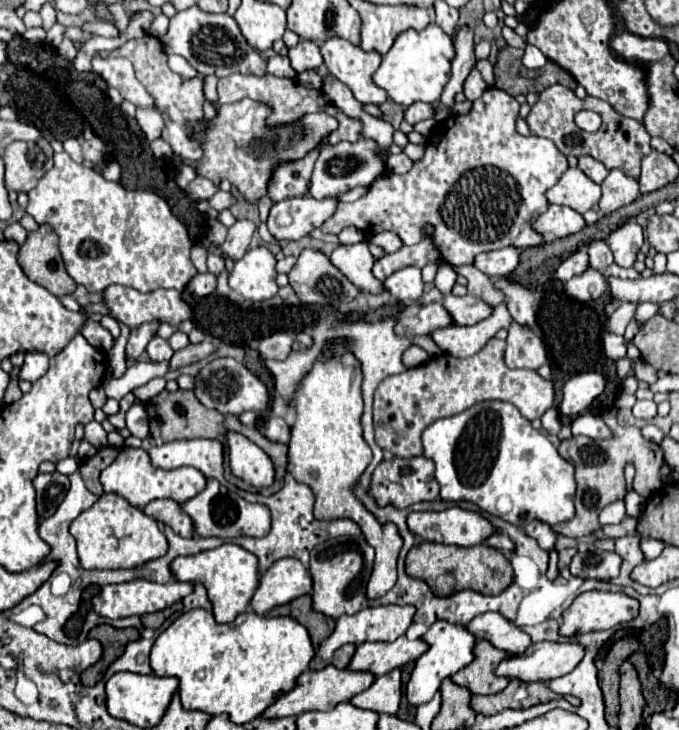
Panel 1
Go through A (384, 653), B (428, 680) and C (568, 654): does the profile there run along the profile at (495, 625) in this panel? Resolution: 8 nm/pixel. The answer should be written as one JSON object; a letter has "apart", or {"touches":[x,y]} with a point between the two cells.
{"A":"apart","B":{"touches":[471,632]},"C":{"touches":[521,652]}}

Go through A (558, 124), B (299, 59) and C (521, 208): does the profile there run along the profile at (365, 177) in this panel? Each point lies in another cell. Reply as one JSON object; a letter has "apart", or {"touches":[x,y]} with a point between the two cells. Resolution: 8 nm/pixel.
{"A":"apart","B":"apart","C":{"touches":[376,179]}}

